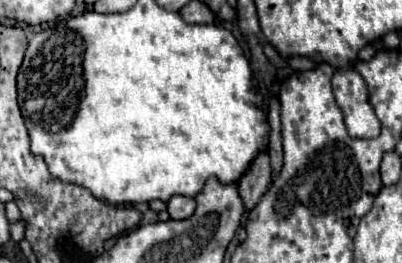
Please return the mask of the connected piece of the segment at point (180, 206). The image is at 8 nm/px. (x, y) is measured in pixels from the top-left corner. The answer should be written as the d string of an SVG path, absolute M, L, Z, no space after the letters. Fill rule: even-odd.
M173 195L167 201L167 211L169 211L171 219L187 219L195 213L195 199L185 197L185 195Z

